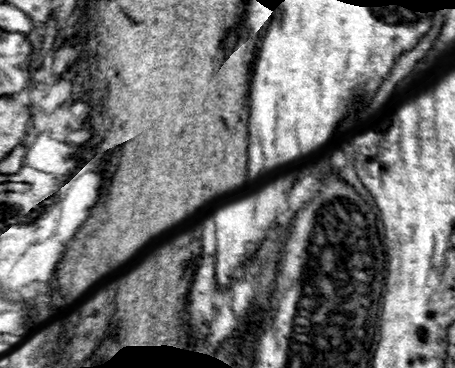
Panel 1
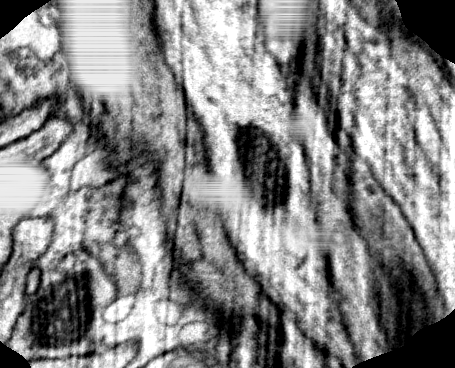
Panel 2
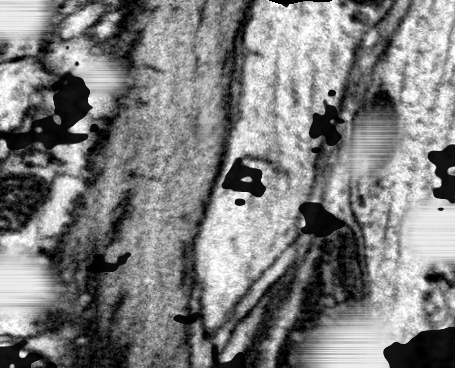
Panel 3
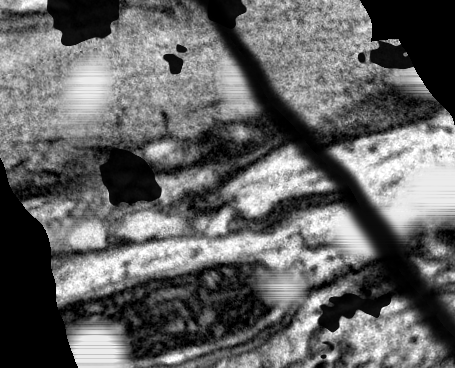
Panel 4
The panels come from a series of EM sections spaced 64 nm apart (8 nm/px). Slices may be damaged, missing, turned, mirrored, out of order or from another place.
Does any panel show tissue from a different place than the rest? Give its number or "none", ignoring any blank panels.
none

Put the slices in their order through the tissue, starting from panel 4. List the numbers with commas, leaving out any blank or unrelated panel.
4, 1, 3, 2

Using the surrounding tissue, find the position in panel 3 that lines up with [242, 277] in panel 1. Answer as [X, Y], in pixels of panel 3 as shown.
[236, 302]

